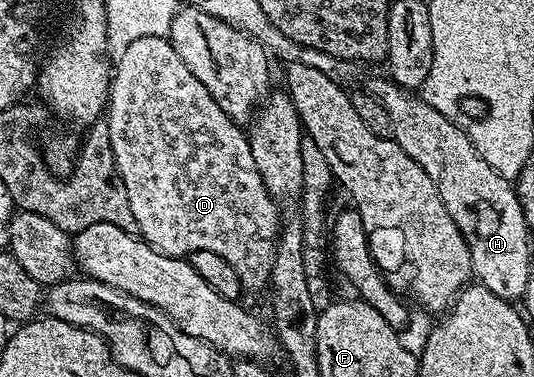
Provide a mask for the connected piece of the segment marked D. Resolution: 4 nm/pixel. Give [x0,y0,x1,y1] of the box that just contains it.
[106,37,282,294]

